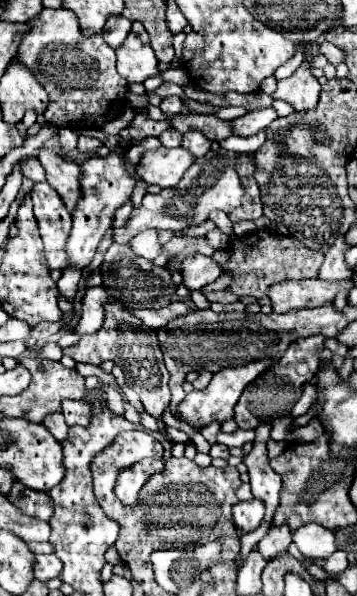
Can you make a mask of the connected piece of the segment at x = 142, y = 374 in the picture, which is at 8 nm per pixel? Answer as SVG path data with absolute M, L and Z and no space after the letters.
M115 304L105 306L105 322L101 330L97 330L91 336L83 336L77 346L65 348L63 350L67 356L71 356L75 362L89 362L89 364L103 364L105 360L113 360L125 374L127 384L139 394L145 410L159 420L159 432L167 436L169 442L173 438L165 432L165 424L161 422L163 412L167 410L171 402L171 392L169 392L169 372L163 364L163 354L157 342L157 332L143 332L143 330L115 330Z

